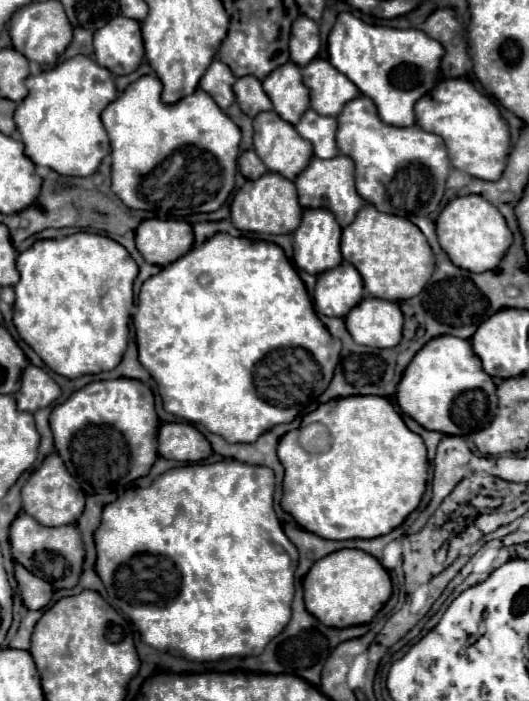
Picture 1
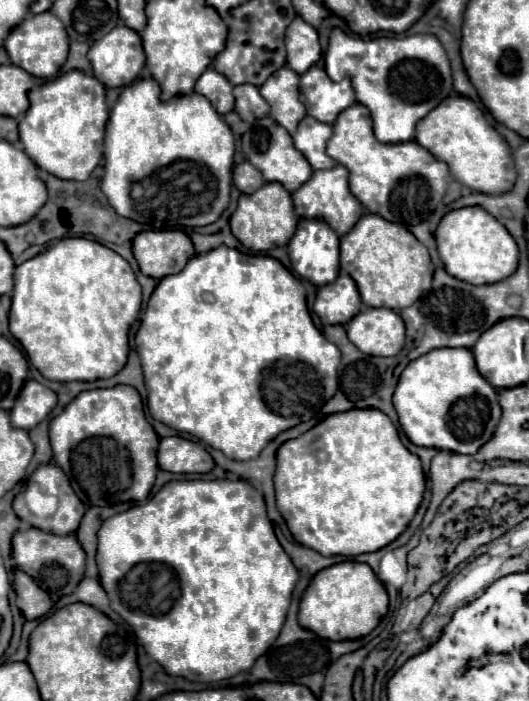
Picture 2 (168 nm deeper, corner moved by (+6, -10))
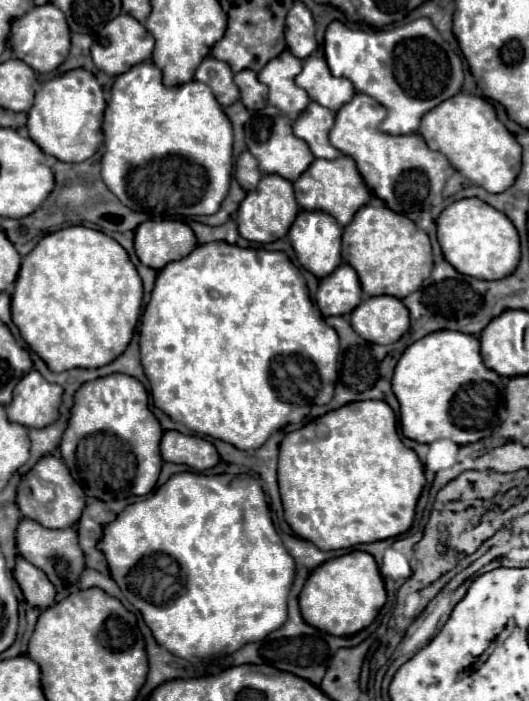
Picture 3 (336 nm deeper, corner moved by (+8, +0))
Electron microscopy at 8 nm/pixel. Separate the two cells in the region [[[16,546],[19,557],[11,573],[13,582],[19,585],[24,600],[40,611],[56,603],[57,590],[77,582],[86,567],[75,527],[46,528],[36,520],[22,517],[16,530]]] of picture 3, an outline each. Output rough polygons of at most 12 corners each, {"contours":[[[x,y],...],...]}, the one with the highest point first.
{"contours":[[[22,517],[18,555],[57,590],[86,567],[75,527]],[[23,557],[11,576],[40,611],[56,603],[48,576]]]}

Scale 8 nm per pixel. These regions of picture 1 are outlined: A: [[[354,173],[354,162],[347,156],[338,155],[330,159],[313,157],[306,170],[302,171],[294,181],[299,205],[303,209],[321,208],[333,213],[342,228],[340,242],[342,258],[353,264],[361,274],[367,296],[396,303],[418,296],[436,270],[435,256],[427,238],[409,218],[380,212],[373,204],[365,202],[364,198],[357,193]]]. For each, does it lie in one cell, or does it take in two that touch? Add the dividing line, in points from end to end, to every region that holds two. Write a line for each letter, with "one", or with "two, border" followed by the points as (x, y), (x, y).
A: two, border (365, 202), (352, 220), (342, 228)

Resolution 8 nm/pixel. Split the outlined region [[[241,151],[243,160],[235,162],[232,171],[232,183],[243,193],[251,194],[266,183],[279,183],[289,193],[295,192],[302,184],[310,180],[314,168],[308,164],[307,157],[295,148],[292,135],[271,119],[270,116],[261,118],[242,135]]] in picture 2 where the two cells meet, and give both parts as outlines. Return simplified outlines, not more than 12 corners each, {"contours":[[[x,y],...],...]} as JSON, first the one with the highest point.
{"contours":[[[270,116],[243,133],[241,151],[266,183],[289,193],[314,171]],[[246,158],[235,162],[232,183],[251,194],[266,184]]]}

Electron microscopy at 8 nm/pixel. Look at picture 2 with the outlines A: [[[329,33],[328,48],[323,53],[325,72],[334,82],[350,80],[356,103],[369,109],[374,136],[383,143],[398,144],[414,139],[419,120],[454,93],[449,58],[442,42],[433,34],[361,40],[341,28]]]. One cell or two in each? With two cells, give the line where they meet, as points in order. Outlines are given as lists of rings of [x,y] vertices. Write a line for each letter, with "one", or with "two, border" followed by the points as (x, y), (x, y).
A: one

